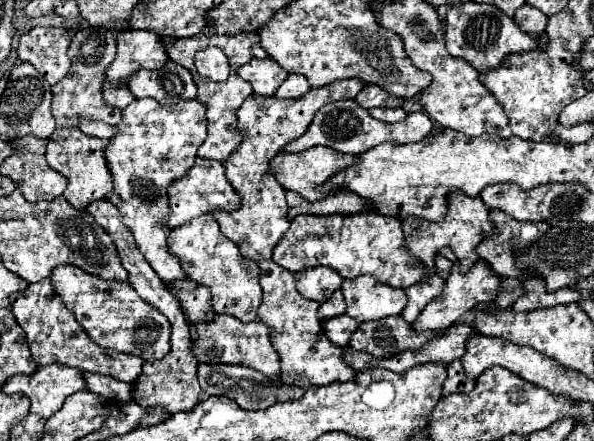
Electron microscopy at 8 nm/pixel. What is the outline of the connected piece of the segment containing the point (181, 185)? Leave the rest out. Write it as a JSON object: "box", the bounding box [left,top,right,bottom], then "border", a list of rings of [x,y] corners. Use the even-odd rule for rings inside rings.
{"box":[167,158,239,228],"border":[[[197,158],[195,166],[179,180],[171,182],[171,186],[167,188],[167,196],[169,196],[169,218],[167,218],[167,228],[177,228],[185,222],[189,222],[195,216],[207,214],[215,208],[221,210],[235,210],[239,206],[239,194],[233,190],[233,186],[227,182],[225,178],[225,170],[221,162],[215,160],[201,160]],[[201,190],[217,190],[217,192],[209,192],[209,194],[201,194]]]}

